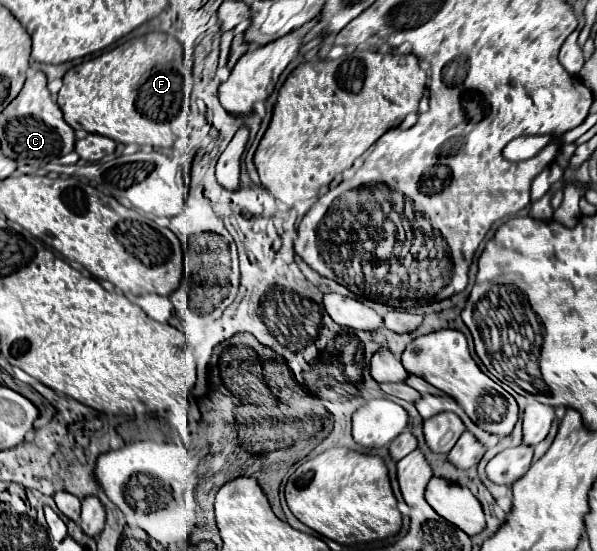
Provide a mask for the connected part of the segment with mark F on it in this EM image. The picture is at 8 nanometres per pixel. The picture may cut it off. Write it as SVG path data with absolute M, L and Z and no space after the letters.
M150 32L132 38L116 48L116 56L100 54L90 58L64 76L64 86L58 92L58 106L64 114L66 124L74 130L82 128L90 134L100 134L112 138L120 144L148 144L154 148L170 148L182 136L188 122L188 98L192 90L192 72L184 66L184 56L178 56L182 46L174 36L162 32Z

